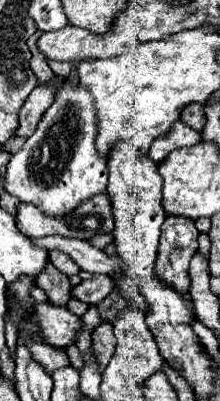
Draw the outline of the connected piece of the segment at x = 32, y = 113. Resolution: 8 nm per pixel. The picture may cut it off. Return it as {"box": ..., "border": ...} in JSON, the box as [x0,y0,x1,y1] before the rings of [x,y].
{"box":[16,77,62,137],"border":[[[56,77],[50,85],[44,85],[44,87],[36,87],[26,103],[22,105],[22,111],[18,113],[18,135],[16,137],[30,137],[34,131],[36,131],[36,125],[38,125],[38,119],[44,115],[44,111],[50,107],[50,103],[54,101],[54,93],[56,93],[56,87],[62,83],[60,77]]]}

